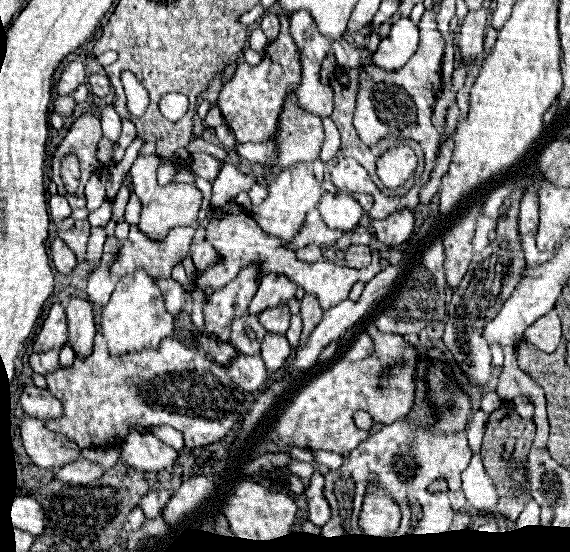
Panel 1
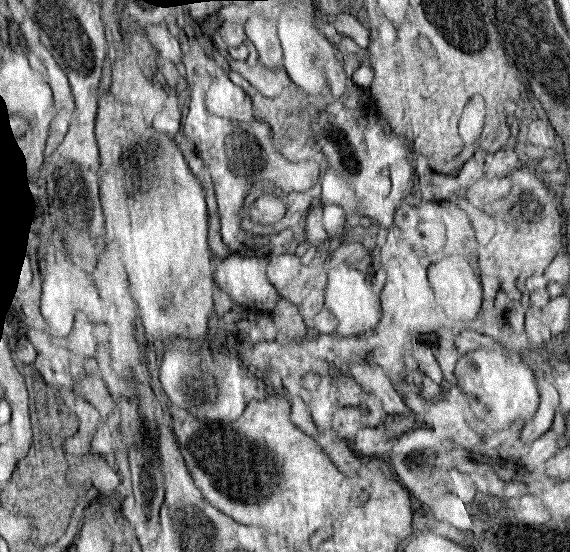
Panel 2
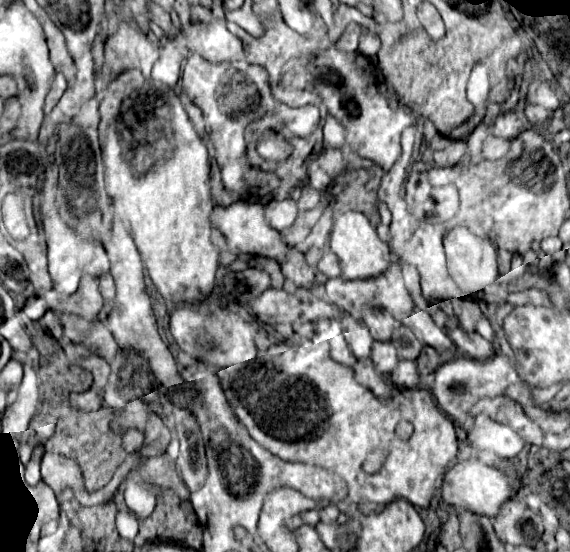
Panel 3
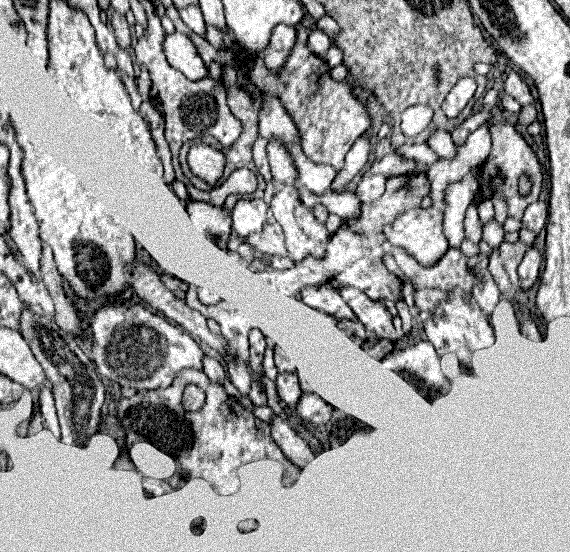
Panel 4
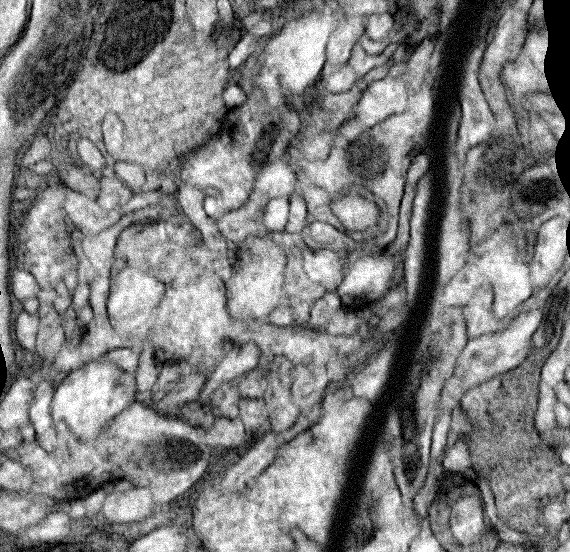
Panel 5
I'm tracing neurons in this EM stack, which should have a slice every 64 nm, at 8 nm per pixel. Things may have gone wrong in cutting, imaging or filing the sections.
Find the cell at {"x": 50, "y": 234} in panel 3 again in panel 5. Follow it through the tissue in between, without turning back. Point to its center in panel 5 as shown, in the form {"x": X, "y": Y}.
{"x": 496, "y": 262}

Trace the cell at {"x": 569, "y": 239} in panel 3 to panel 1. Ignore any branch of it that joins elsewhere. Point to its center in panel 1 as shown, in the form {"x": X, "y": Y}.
{"x": 58, "y": 208}

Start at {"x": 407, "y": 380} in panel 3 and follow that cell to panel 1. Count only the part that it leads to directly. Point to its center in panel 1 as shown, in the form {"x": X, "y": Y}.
{"x": 248, "y": 374}

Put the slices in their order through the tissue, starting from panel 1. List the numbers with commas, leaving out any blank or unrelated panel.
1, 4, 5, 2, 3

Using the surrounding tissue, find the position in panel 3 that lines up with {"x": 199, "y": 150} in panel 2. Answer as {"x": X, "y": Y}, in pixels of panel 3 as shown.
{"x": 198, "y": 99}

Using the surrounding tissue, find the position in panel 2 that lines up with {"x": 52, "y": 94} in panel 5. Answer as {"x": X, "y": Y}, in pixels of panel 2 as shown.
{"x": 533, "y": 78}

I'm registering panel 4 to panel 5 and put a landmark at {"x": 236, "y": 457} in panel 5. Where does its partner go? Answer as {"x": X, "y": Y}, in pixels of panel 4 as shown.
{"x": 298, "y": 431}

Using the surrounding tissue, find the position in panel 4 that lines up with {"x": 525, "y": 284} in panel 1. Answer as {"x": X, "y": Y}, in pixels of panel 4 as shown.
{"x": 17, "y": 346}

